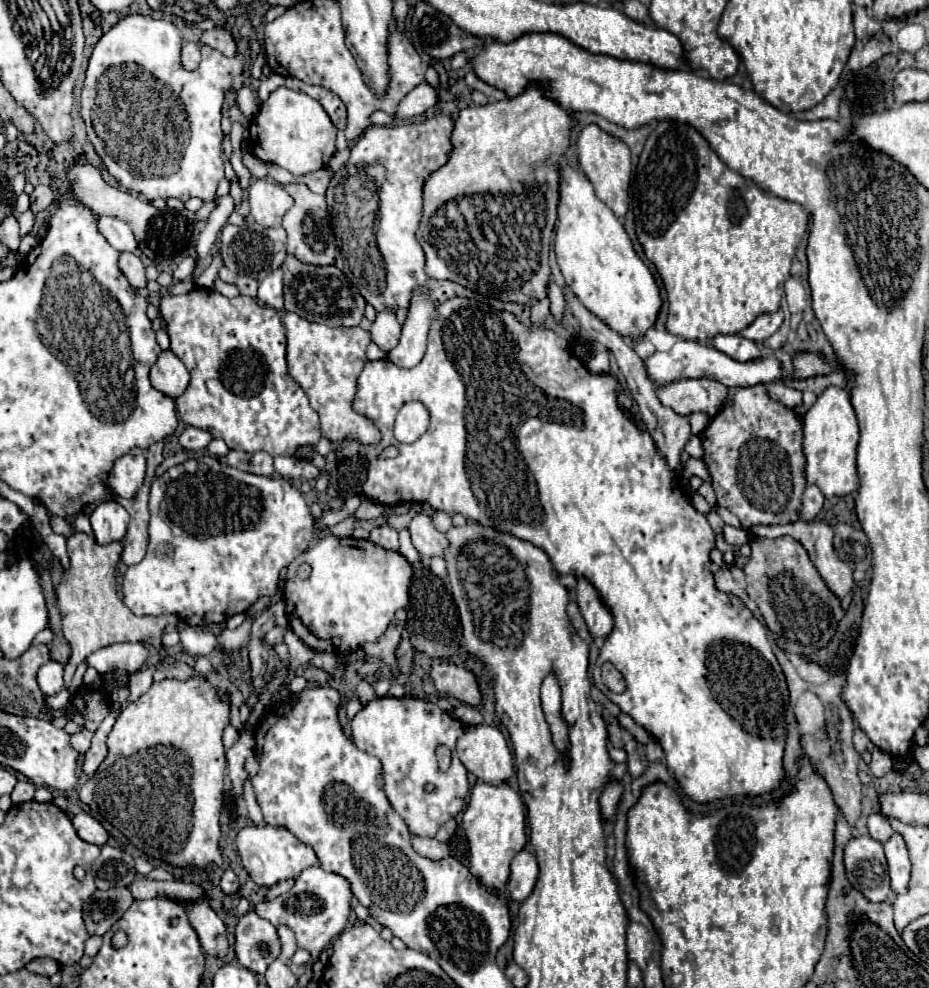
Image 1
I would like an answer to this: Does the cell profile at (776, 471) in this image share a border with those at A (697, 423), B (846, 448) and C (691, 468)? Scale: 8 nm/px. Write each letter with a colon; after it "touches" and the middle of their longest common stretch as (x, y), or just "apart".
A: touches (705, 427)
B: touches (802, 450)
C: touches (708, 469)

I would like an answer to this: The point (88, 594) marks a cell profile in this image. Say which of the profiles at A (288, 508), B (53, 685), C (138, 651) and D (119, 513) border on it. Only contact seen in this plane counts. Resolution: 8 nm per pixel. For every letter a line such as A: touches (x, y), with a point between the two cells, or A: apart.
A: touches (146, 614)
B: touches (63, 676)
C: touches (115, 643)
D: touches (105, 543)

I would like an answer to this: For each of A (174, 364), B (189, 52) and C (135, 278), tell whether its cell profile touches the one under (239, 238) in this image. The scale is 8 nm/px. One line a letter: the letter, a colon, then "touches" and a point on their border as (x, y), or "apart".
A: apart
B: apart
C: apart

